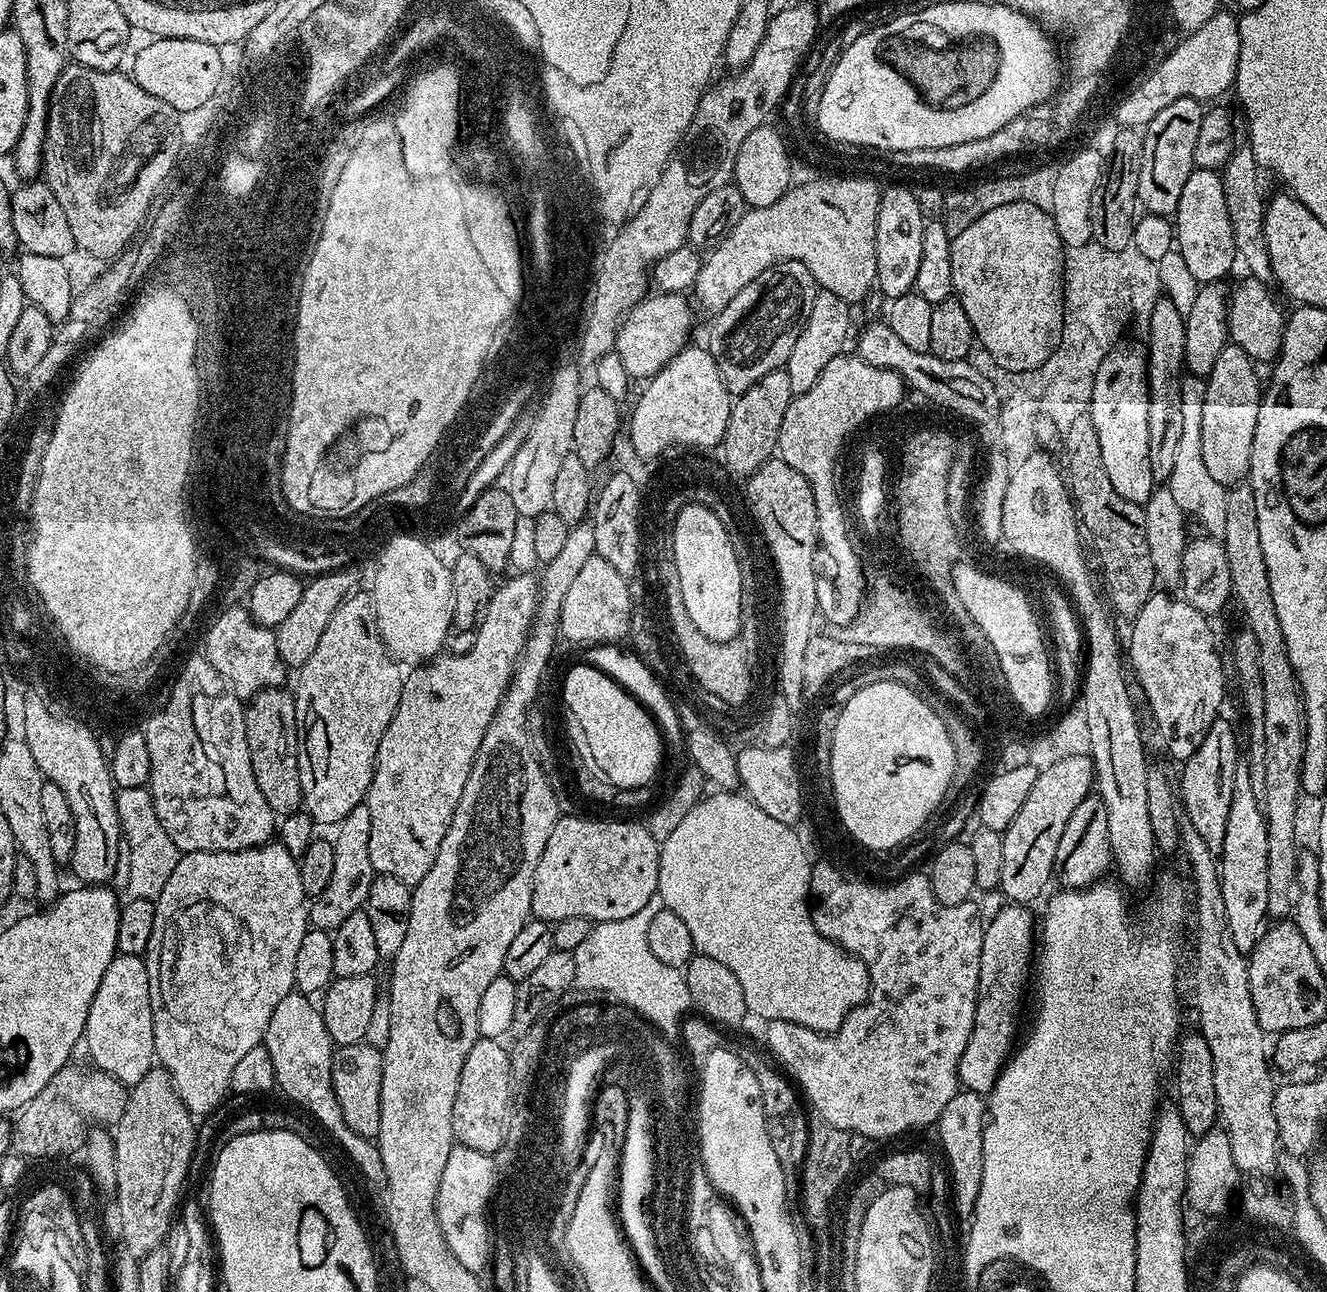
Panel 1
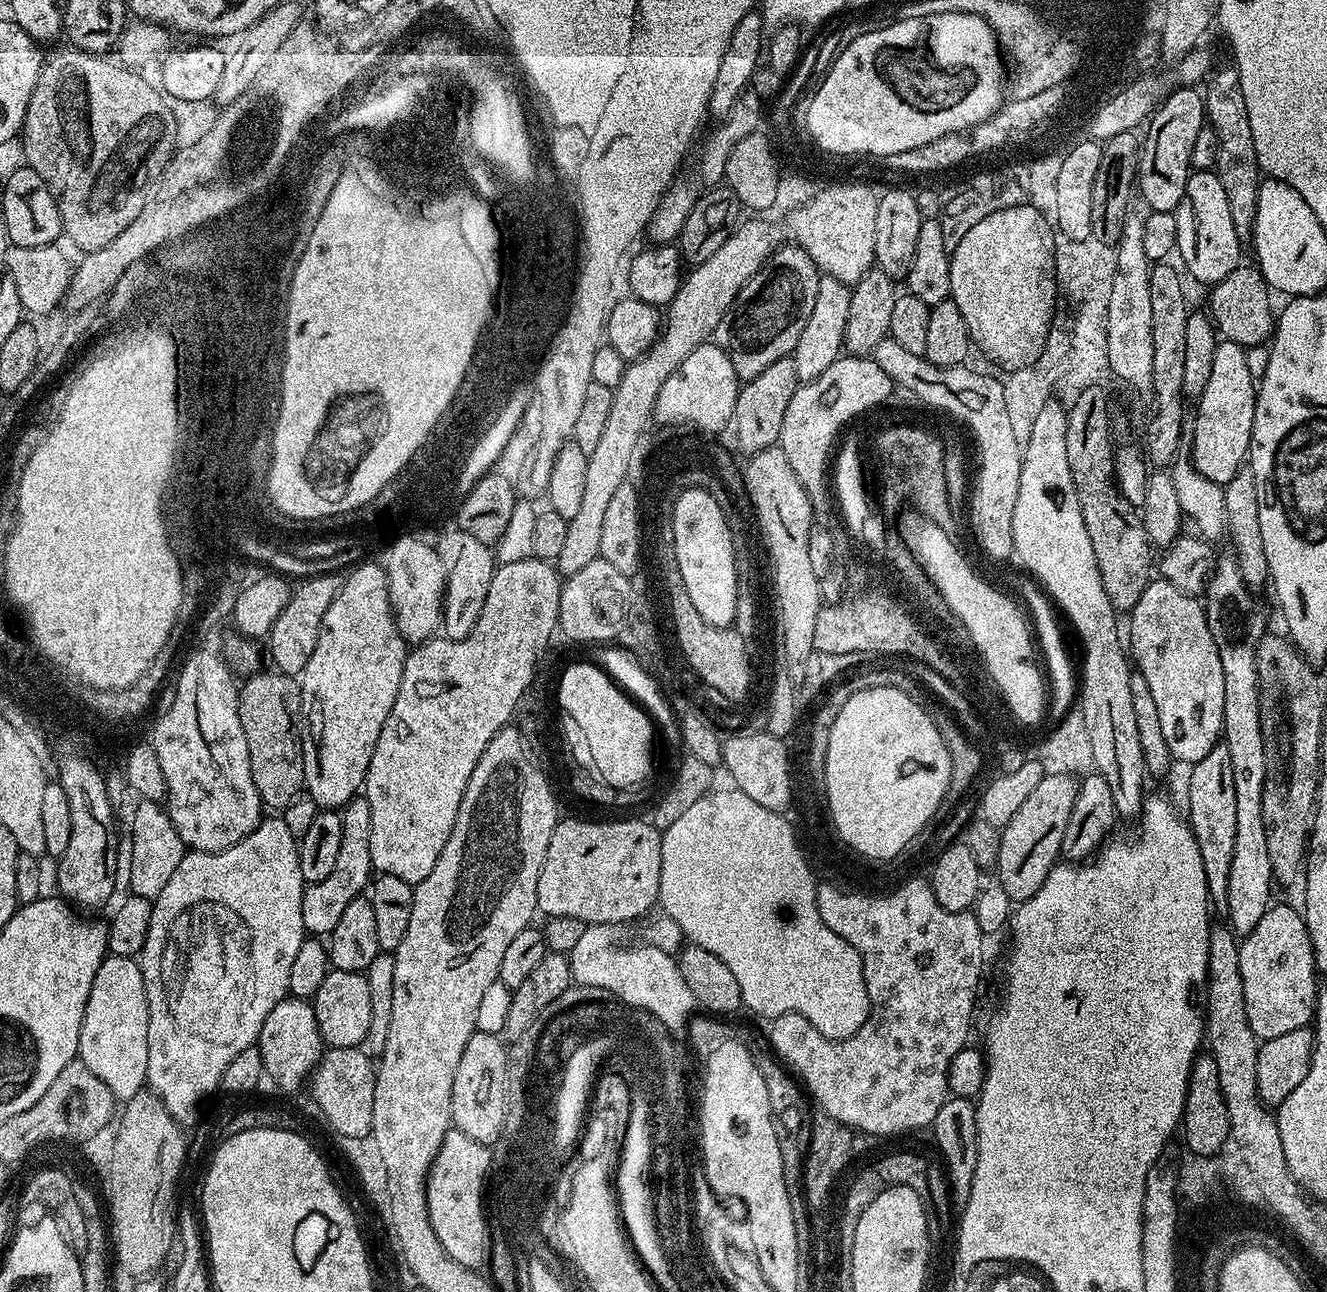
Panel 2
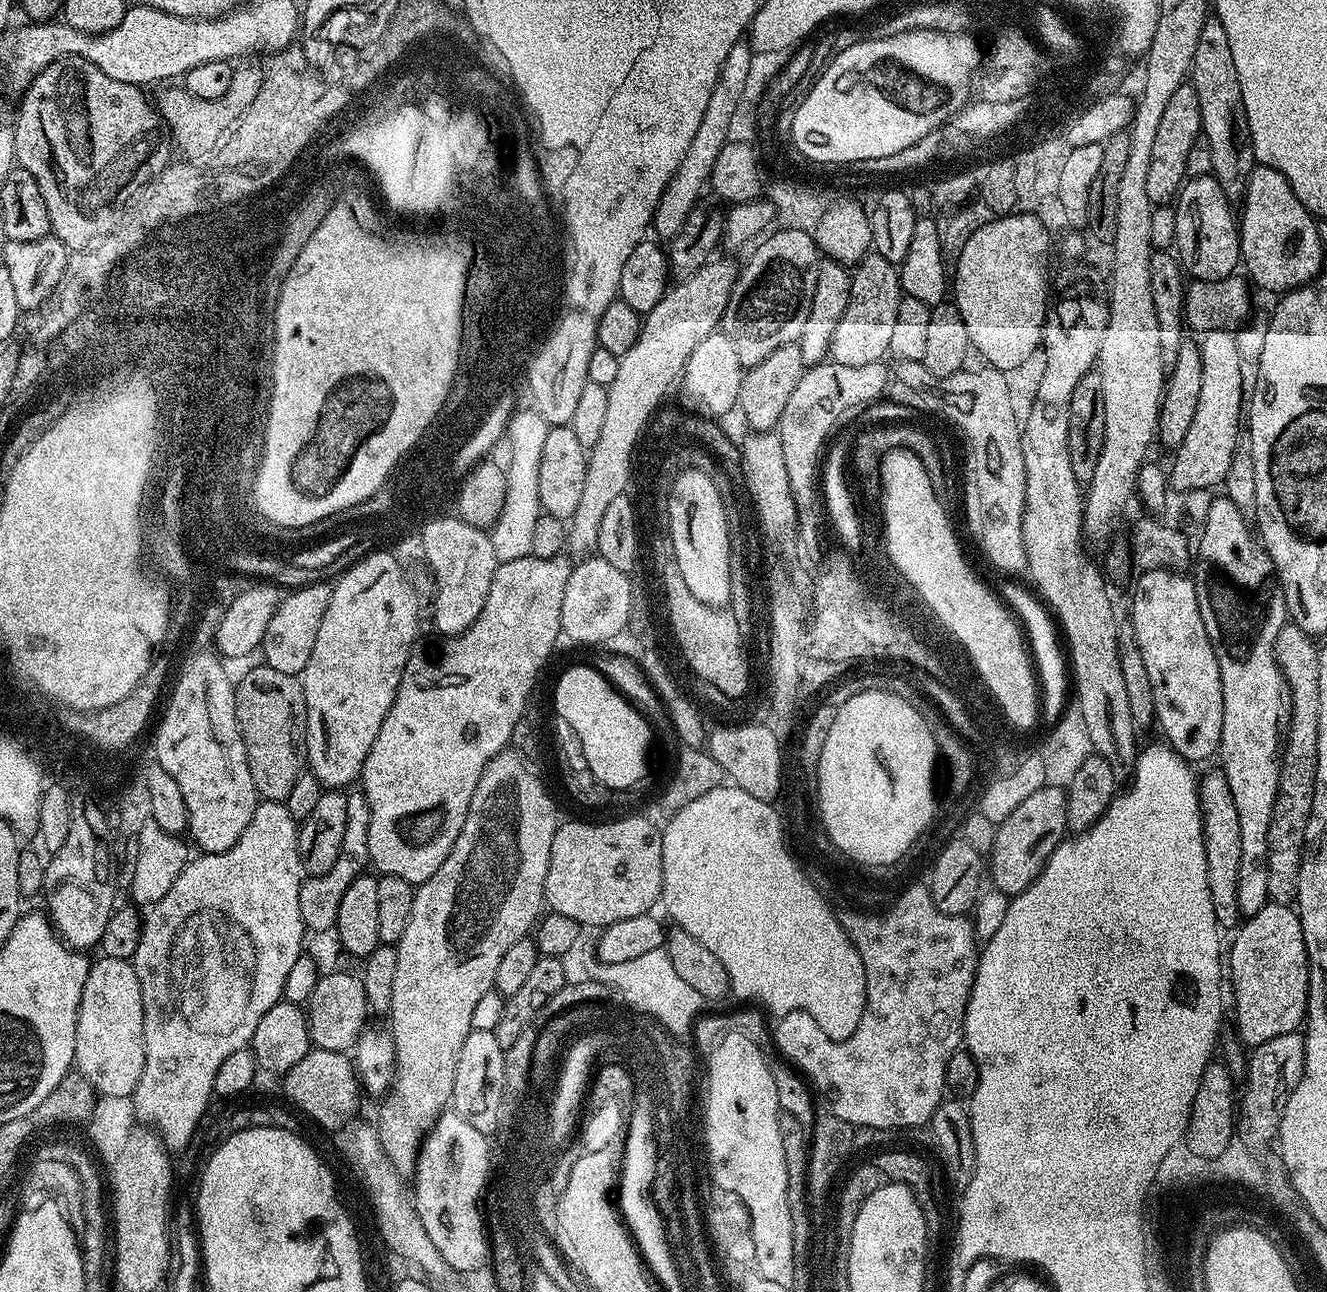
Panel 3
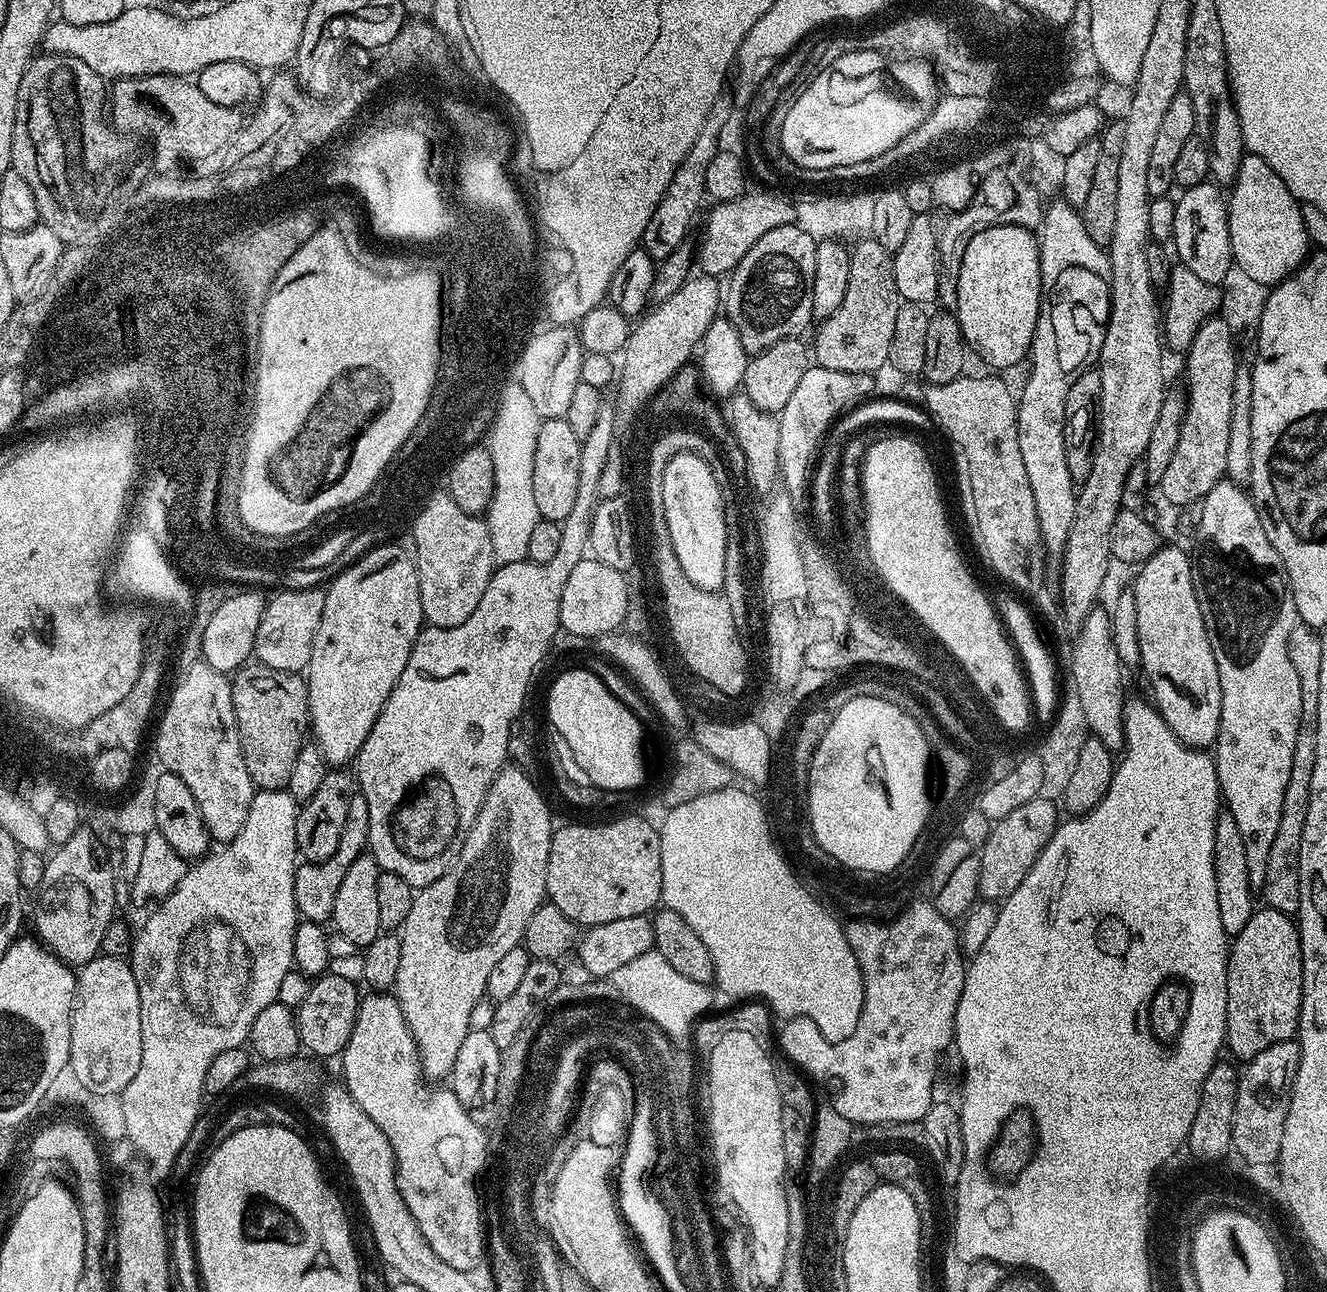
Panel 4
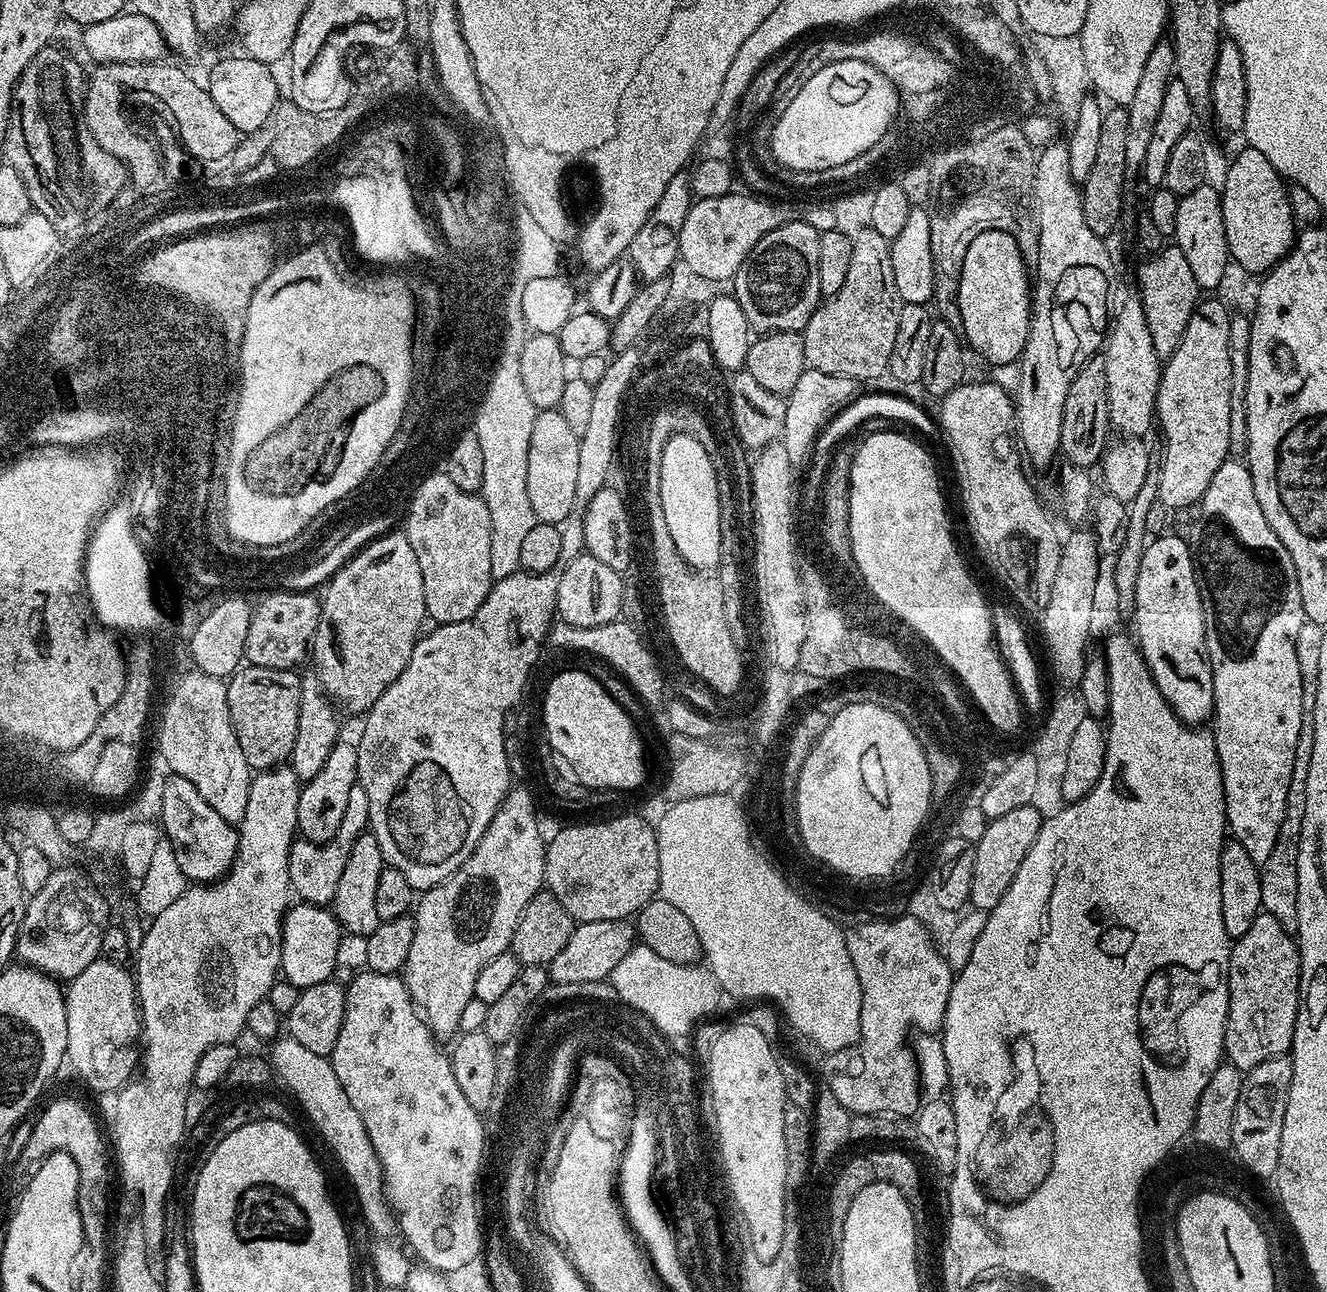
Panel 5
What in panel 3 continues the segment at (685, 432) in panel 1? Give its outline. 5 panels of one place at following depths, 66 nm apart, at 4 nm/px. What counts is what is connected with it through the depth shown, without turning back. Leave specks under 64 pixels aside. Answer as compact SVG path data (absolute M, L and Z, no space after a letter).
M723 330L710 334L696 347L694 354L684 367L684 375L678 381L680 400L685 404L687 411L709 418L724 418L728 411L735 409L738 404L738 390L742 386L745 369L740 367L738 354L734 354L734 342Z

